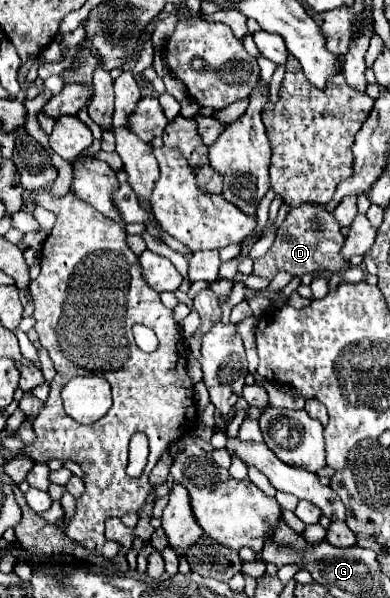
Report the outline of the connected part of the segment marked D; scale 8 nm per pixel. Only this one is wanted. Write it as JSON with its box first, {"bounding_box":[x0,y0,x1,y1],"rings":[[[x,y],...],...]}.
{"bounding_box":[253,202,349,280],"rings":[[[305,202],[305,206],[297,206],[297,210],[291,210],[283,224],[277,230],[277,240],[269,248],[269,252],[257,260],[253,260],[253,274],[273,280],[277,272],[289,272],[293,276],[319,276],[323,272],[339,272],[349,266],[339,254],[343,246],[343,234],[341,226],[337,224],[335,216],[331,210],[325,210],[325,206],[317,204],[313,206],[311,202]]]}

